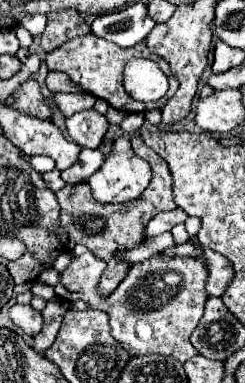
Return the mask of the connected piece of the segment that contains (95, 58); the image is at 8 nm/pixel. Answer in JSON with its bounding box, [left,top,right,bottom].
[46,33,178,113]

